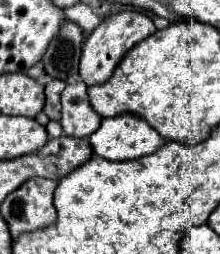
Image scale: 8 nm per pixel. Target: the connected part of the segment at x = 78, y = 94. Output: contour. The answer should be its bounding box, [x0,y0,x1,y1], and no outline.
[61,81,101,137]

